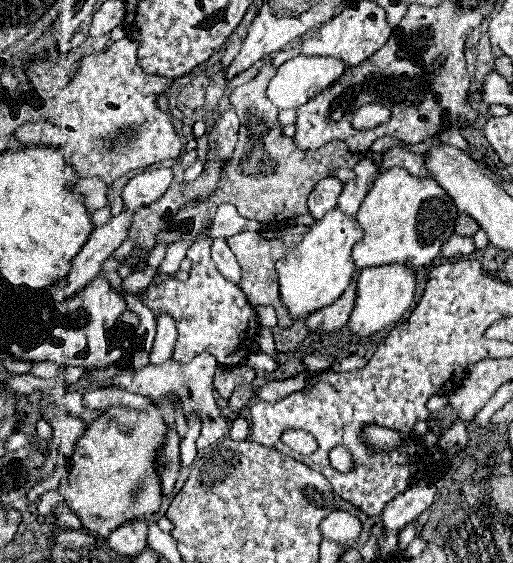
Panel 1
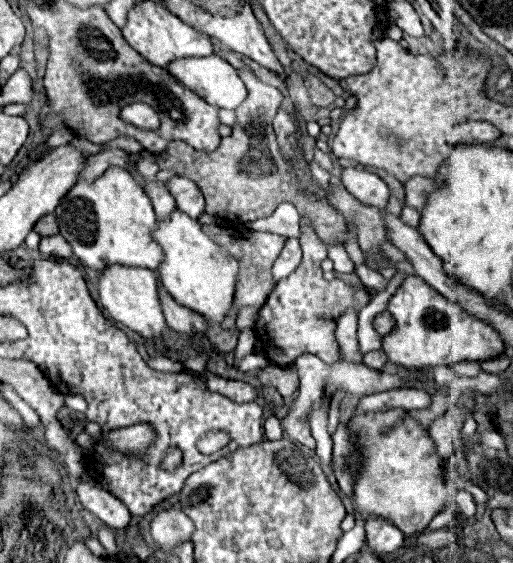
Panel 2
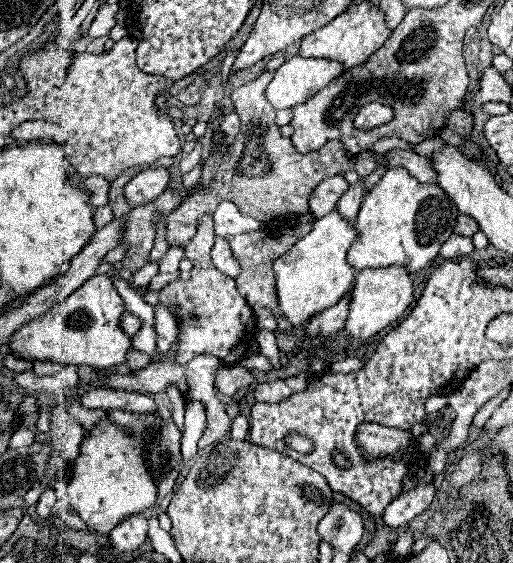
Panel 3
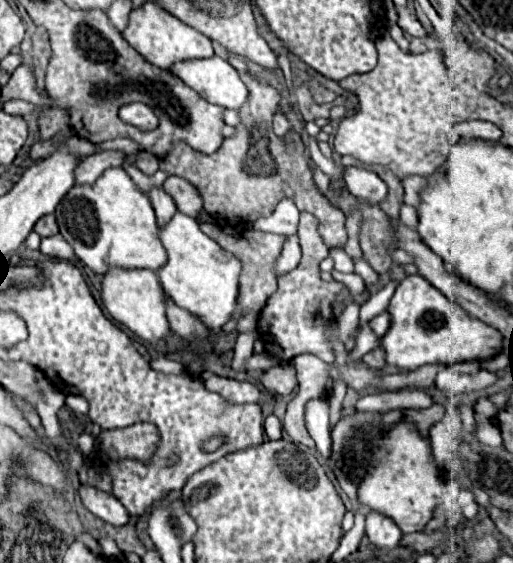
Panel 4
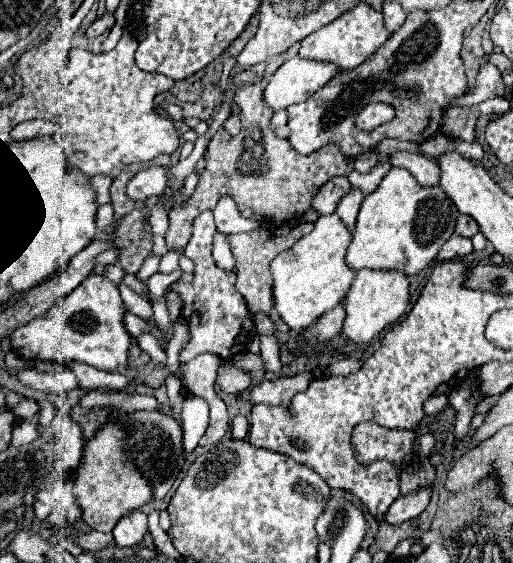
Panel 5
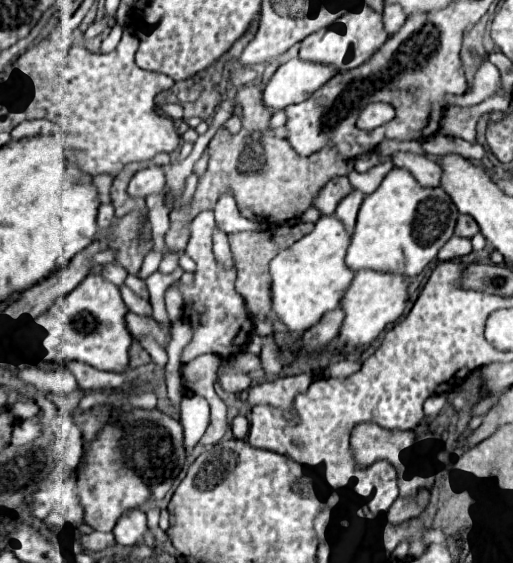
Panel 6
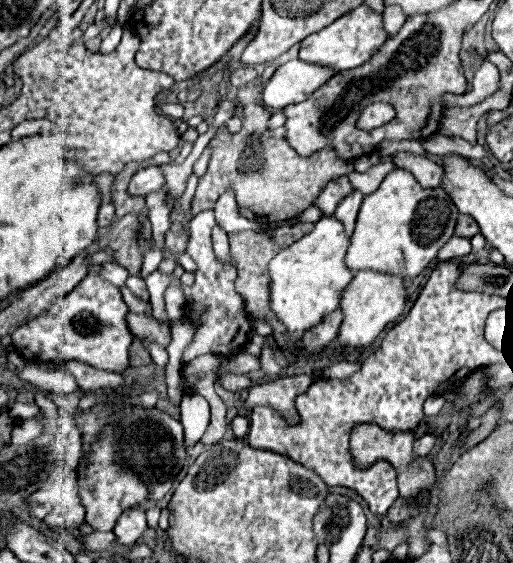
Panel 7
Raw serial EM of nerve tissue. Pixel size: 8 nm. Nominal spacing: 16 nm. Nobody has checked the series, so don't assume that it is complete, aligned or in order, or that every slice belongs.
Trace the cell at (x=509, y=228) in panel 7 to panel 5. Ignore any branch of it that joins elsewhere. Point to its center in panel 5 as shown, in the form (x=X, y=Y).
(x=505, y=223)

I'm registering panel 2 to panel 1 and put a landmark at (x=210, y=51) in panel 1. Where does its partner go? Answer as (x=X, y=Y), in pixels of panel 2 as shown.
(x=302, y=51)

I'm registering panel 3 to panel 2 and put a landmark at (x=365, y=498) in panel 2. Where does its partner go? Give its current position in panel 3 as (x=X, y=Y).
(x=147, y=498)

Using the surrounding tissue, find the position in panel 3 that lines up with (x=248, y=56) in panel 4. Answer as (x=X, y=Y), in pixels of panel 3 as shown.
(x=264, y=56)

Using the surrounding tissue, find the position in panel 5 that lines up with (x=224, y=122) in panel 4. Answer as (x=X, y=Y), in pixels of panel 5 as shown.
(x=288, y=122)

